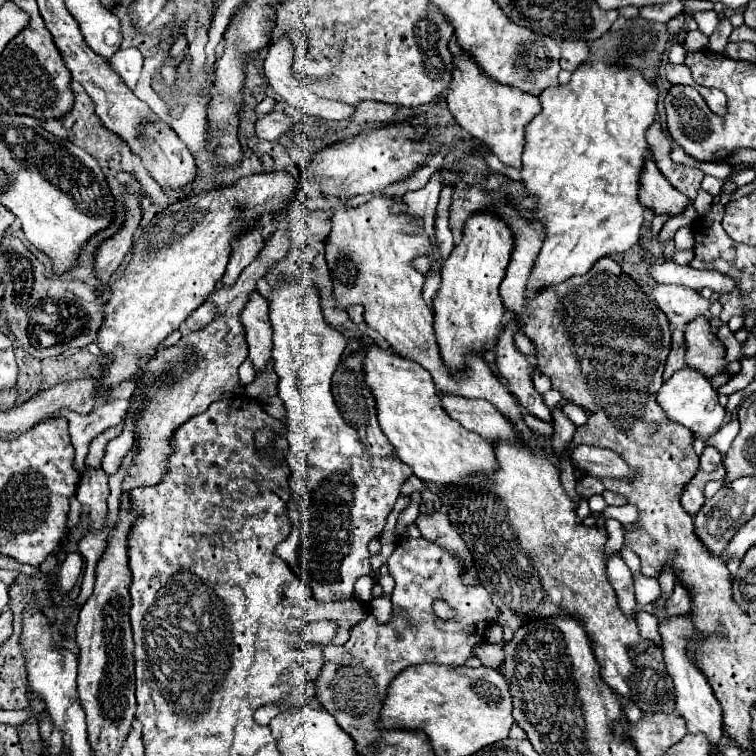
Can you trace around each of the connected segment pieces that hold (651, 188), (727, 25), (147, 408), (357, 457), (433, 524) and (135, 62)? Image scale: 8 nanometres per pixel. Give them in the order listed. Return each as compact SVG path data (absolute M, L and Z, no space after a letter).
M647 158L645 170L641 174L639 202L645 208L653 210L655 216L667 216L667 220L683 214L689 204L687 196L681 194L679 190L675 190L665 180L665 176L659 172L659 168L655 166L655 162L651 158Z
M727 17L720 20L717 30L709 37L708 49L722 54L728 44L728 38L733 31L733 26Z
M277 230L267 242L265 248L259 252L255 260L241 272L233 286L221 286L213 290L211 302L217 308L217 314L209 326L197 332L185 334L175 346L165 352L157 352L141 372L141 380L145 382L143 392L147 402L141 406L135 438L141 436L141 446L137 456L133 458L133 466L129 468L129 476L123 482L123 494L129 494L135 486L149 486L157 484L161 476L167 472L167 456L169 438L177 426L189 420L195 414L201 414L209 408L211 402L231 398L233 394L241 392L237 368L247 358L247 342L245 332L239 322L239 314L253 290L257 290L257 280L265 276L267 266L275 264L285 256L291 248L289 236L285 230Z
M301 276L301 278L281 278L275 286L269 288L269 294L273 296L269 300L269 320L271 320L271 328L273 328L273 364L275 364L275 372L279 376L279 386L277 386L277 396L283 400L285 404L285 410L287 410L287 442L289 442L289 450L287 450L287 464L291 466L291 478L289 478L289 486L291 486L291 500L287 502L287 510L289 510L289 518L291 518L291 524L293 524L293 530L289 534L287 540L283 540L277 548L275 548L275 554L279 558L283 558L289 568L313 590L315 598L319 602L335 602L335 600L343 600L343 598L351 598L353 596L353 584L359 576L365 576L365 574L371 574L371 564L369 564L369 550L367 550L367 544L371 538L379 536L383 526L385 526L385 520L395 504L395 500L399 498L399 488L401 484L413 474L409 466L405 466L401 460L397 460L397 454L393 456L387 456L387 458L377 458L377 456L371 456L365 452L365 446L361 444L359 436L357 436L357 430L351 428L343 418L341 418L341 412L333 400L333 394L331 394L331 376L337 368L337 360L343 356L345 348L347 348L347 338L337 332L331 324L325 322L323 318L323 312L321 312L321 298L319 298L319 290L315 286L315 282L309 278L309 276Z
M433 510L433 512L423 512L417 516L415 520L417 528L421 530L423 538L433 540L437 544L443 544L445 548L457 552L461 558L465 558L467 562L471 560L469 550L465 548L465 542L461 540L459 532L453 528L449 514L443 510Z
M125 48L111 56L109 66L121 76L121 80L133 90L143 68L143 56L137 48Z

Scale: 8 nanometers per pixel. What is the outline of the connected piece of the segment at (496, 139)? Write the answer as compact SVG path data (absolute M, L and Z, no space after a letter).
M463 52L463 56L453 58L455 70L453 80L447 90L447 102L449 110L459 122L463 130L467 130L471 136L487 144L505 166L521 170L521 154L525 146L525 124L541 112L541 102L537 96L531 96L527 92L521 92L513 86L499 86L491 84L489 78L481 76L483 72L479 66L471 60L469 54Z

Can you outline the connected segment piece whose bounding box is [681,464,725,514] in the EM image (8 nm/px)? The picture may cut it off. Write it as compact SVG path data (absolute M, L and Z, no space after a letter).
M719 464L713 472L705 472L705 470L697 470L697 474L693 476L693 480L683 488L681 494L681 506L689 512L689 514L697 514L703 506L703 488L709 480L721 480L725 476L725 466Z

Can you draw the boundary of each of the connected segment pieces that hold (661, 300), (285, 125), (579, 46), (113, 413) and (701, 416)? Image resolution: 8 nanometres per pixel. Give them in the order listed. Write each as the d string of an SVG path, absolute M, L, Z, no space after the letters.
M657 284L653 290L657 306L667 314L669 322L675 328L685 328L689 320L695 320L699 314L707 314L711 304L717 298L703 298L699 292L677 284Z
M273 110L257 120L255 136L259 136L261 140L277 140L281 134L291 130L291 124L293 120L287 114L283 114L281 110Z
M565 40L561 44L561 68L573 72L579 64L583 64L589 56L589 48L585 40Z
M117 398L117 400L105 402L103 406L97 406L89 414L77 414L71 410L63 412L63 416L69 420L69 434L71 434L73 448L75 448L73 464L75 464L79 478L85 474L85 456L87 456L87 448L91 440L99 436L103 430L121 424L127 414L127 408L129 408L129 400Z
M689 366L677 370L667 382L663 382L663 386L657 392L657 402L673 422L689 428L693 434L701 438L709 438L711 434L715 434L725 420L725 408L719 404L715 388L701 372Z

